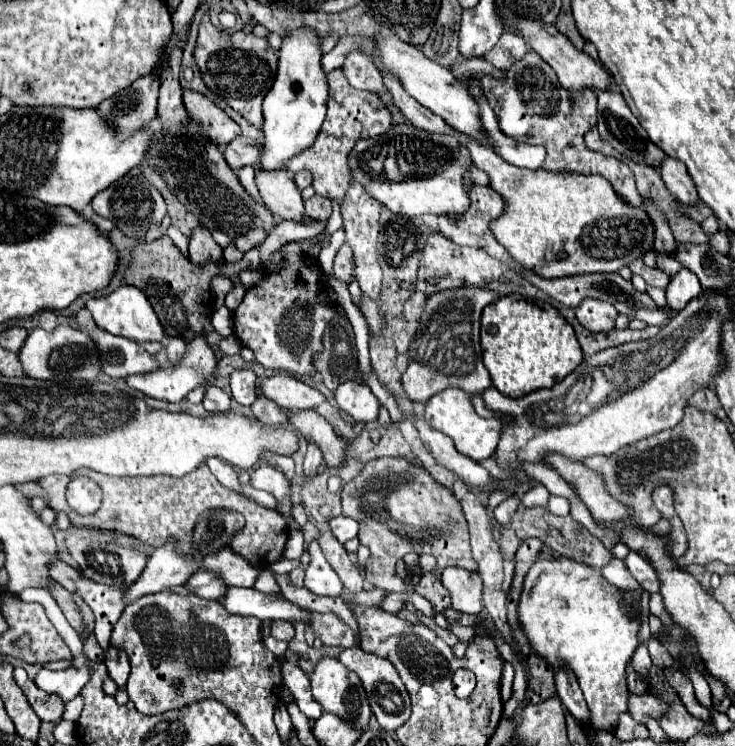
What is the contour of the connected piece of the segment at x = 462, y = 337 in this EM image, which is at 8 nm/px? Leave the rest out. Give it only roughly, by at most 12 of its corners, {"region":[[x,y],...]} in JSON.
{"region":[[495,290],[427,298],[403,388],[427,402],[449,386],[491,388],[479,346]]}

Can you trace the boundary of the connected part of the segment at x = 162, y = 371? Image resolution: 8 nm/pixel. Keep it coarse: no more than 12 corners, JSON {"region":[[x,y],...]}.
{"region":[[201,332],[177,364],[127,378],[151,398],[181,402],[215,376],[217,358]]}

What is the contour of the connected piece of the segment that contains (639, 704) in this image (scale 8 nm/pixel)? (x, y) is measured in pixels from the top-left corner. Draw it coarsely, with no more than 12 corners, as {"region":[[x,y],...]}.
{"region":[[629,694],[629,710],[635,722],[645,724],[647,716],[659,720],[667,704],[651,694]]}

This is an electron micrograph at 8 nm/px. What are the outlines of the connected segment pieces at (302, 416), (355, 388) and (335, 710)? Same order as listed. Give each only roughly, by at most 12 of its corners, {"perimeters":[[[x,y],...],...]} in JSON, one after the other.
{"perimeters":[[[299,410],[291,426],[315,442],[329,468],[345,462],[347,440],[315,410]],[[347,380],[335,390],[339,408],[371,422],[379,400],[369,386]],[[323,656],[311,688],[323,712],[367,728],[371,708],[359,676]]]}

